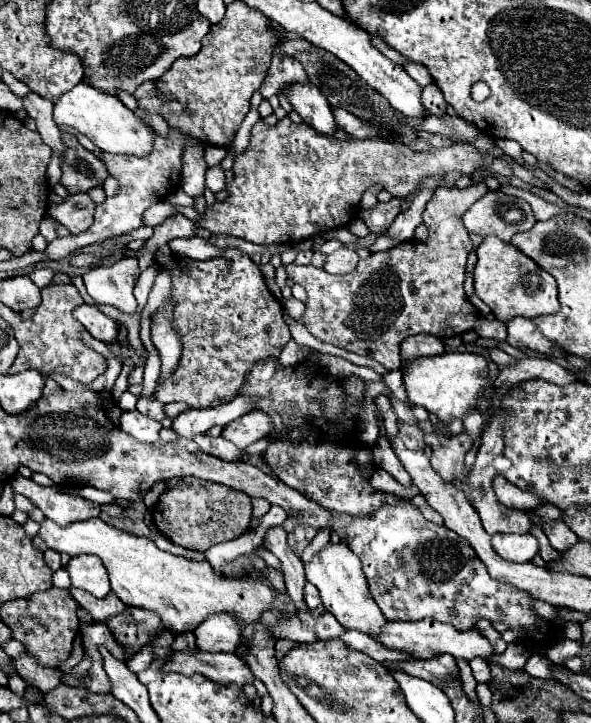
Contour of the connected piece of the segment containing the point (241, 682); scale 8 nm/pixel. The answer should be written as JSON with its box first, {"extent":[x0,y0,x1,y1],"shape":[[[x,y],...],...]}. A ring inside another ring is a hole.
{"extent":[170,652,254,688],"shape":[[[172,652],[170,654],[170,668],[178,668],[182,674],[202,674],[218,684],[236,684],[244,688],[246,684],[254,682],[254,674],[250,672],[248,664],[238,654],[226,652]]]}

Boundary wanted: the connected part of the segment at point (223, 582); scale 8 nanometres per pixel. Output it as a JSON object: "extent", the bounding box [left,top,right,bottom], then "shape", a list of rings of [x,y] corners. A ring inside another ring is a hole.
{"extent":[38,518,274,632],"shape":[[[44,518],[40,522],[38,536],[46,542],[50,550],[66,552],[70,556],[94,554],[102,560],[110,574],[112,592],[128,606],[138,606],[158,612],[162,622],[172,632],[182,632],[186,628],[194,630],[214,612],[232,610],[242,620],[242,624],[256,622],[262,612],[272,610],[274,590],[254,582],[250,578],[228,578],[214,576],[208,562],[192,562],[182,556],[172,556],[156,548],[156,544],[144,536],[134,536],[130,532],[118,530],[100,518],[90,518],[84,522],[72,522],[66,528],[54,524],[54,520]]]}

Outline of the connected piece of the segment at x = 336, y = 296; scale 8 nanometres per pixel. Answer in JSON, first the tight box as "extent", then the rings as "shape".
{"extent":[286,178,506,370],"shape":[[[484,178],[474,180],[474,184],[464,190],[436,188],[432,200],[426,204],[426,210],[422,214],[424,224],[428,226],[428,240],[426,242],[410,240],[410,242],[398,244],[392,250],[370,254],[366,260],[360,260],[356,270],[352,270],[350,274],[334,276],[310,264],[308,266],[288,264],[286,266],[288,276],[294,282],[302,284],[308,294],[304,326],[310,330],[310,334],[322,342],[334,344],[348,352],[374,358],[388,370],[398,370],[400,344],[414,334],[450,338],[450,336],[460,336],[464,332],[476,330],[480,337],[495,339],[499,342],[506,340],[506,325],[496,319],[484,319],[484,316],[478,314],[478,310],[472,306],[472,302],[468,300],[464,292],[464,270],[466,270],[466,258],[472,250],[472,240],[462,224],[462,214],[486,192],[488,188],[484,184]]]}

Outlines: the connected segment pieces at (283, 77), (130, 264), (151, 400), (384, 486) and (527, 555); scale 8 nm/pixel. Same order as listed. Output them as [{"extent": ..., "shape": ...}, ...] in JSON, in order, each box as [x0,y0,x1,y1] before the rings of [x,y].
[{"extent":[260,46,310,100],"shape":[[[274,46],[272,64],[260,88],[262,98],[268,100],[272,96],[278,96],[278,92],[282,92],[284,88],[290,88],[292,84],[308,84],[308,82],[310,78],[304,66],[292,56],[282,56],[282,52],[278,52],[278,46]]]},{"extent":[84,256,138,316],"shape":[[[128,256],[112,266],[98,266],[86,272],[84,286],[96,304],[110,304],[130,316],[138,314],[138,302],[132,294],[136,282],[138,258]]]},{"extent":[138,396,164,420],"shape":[[[148,396],[148,398],[140,398],[138,400],[138,412],[154,418],[154,420],[164,420],[164,404],[158,402],[154,396]]]},{"extent":[370,468,420,500],"shape":[[[378,468],[378,470],[372,474],[370,484],[372,484],[372,488],[376,488],[376,490],[380,490],[380,492],[390,492],[390,494],[396,494],[396,496],[402,496],[402,498],[408,498],[408,500],[412,500],[416,494],[420,494],[420,490],[418,490],[414,484],[404,486],[404,484],[400,484],[394,476],[390,476],[390,474],[388,474],[386,470],[382,470],[382,468]]]},{"extent":[492,534,538,562],"shape":[[[494,534],[492,546],[510,562],[530,562],[538,554],[538,540],[532,534]]]}]

